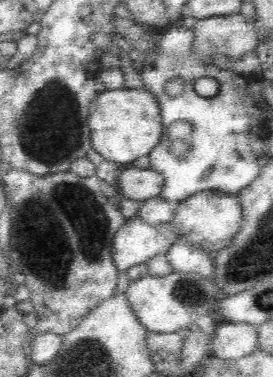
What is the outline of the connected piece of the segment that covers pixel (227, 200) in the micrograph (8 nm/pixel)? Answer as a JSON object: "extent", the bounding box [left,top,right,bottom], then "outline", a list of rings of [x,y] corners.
{"extent":[169,192,243,255],"outline":[[[204,192],[194,193],[179,203],[175,209],[175,216],[169,224],[178,240],[213,255],[232,244],[233,237],[239,232],[242,218],[243,210],[237,198],[216,192]]]}

